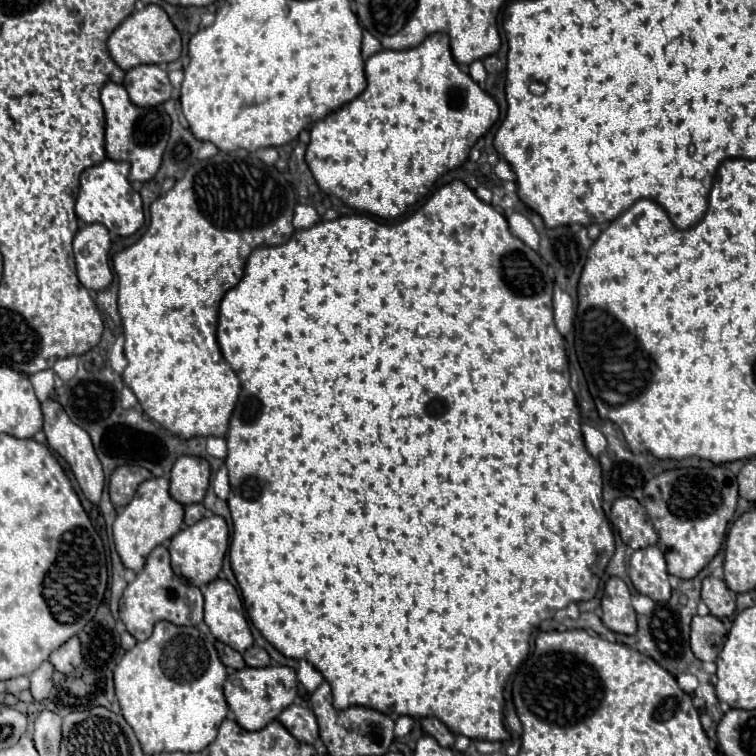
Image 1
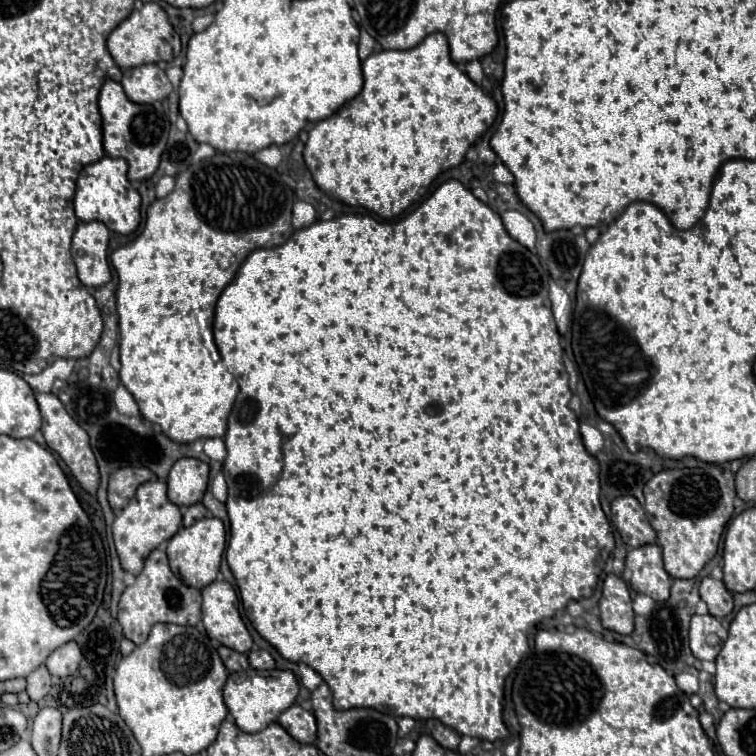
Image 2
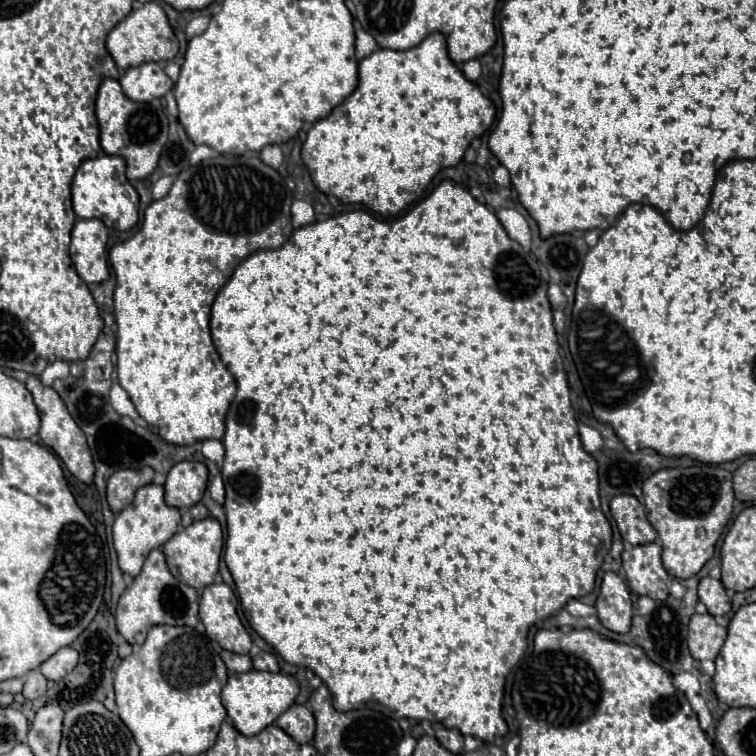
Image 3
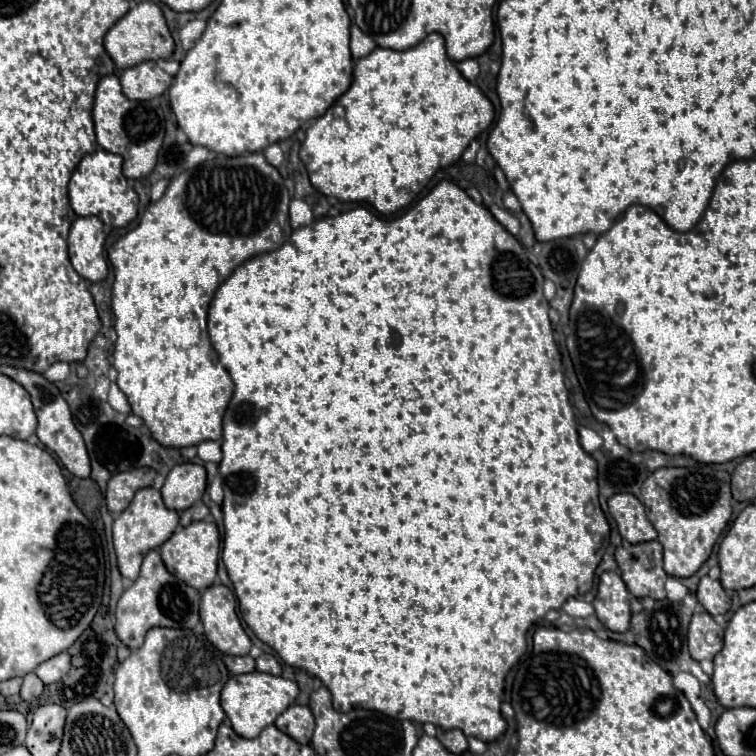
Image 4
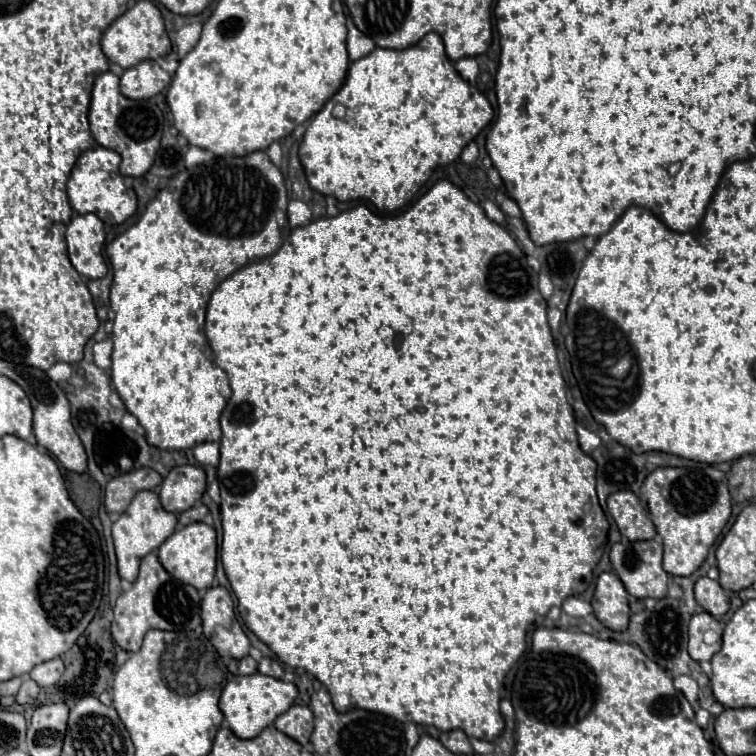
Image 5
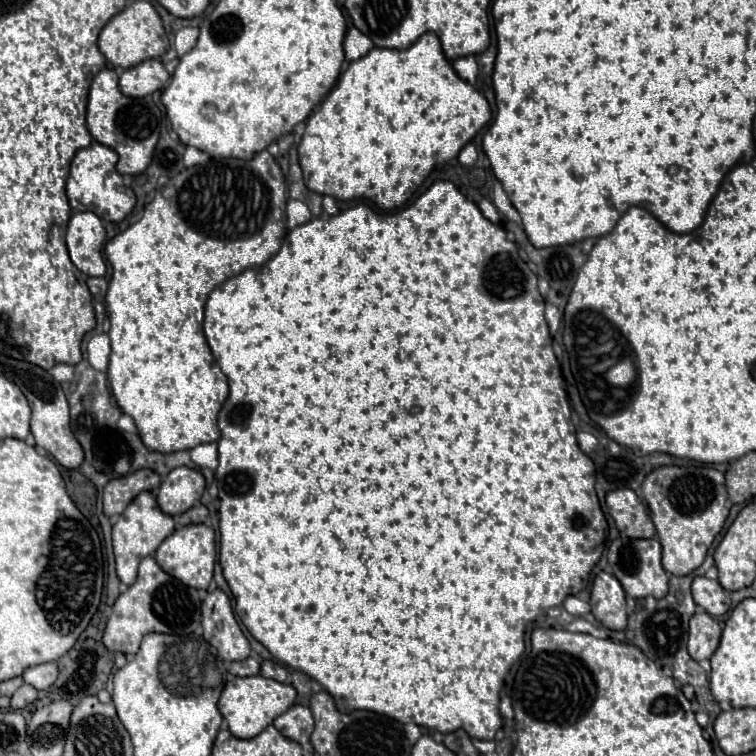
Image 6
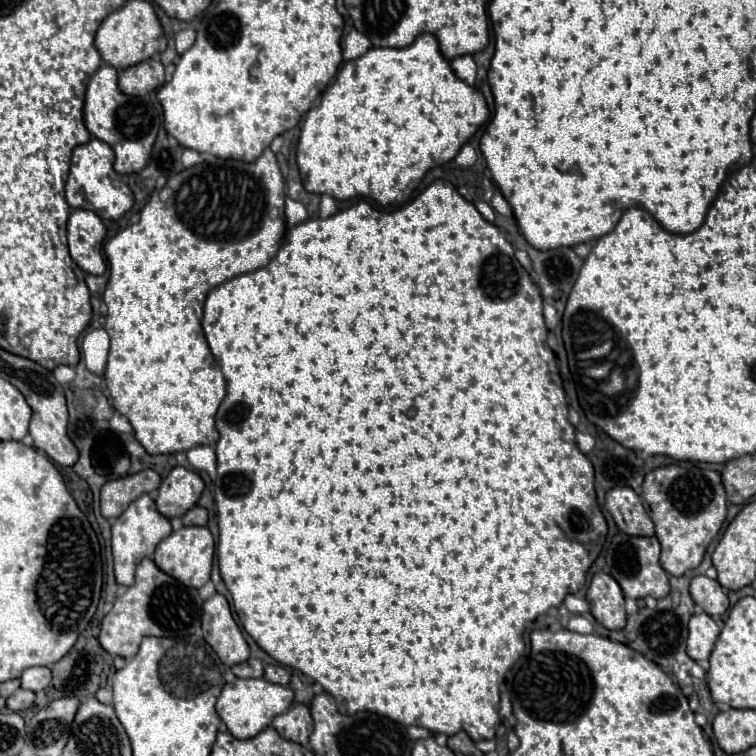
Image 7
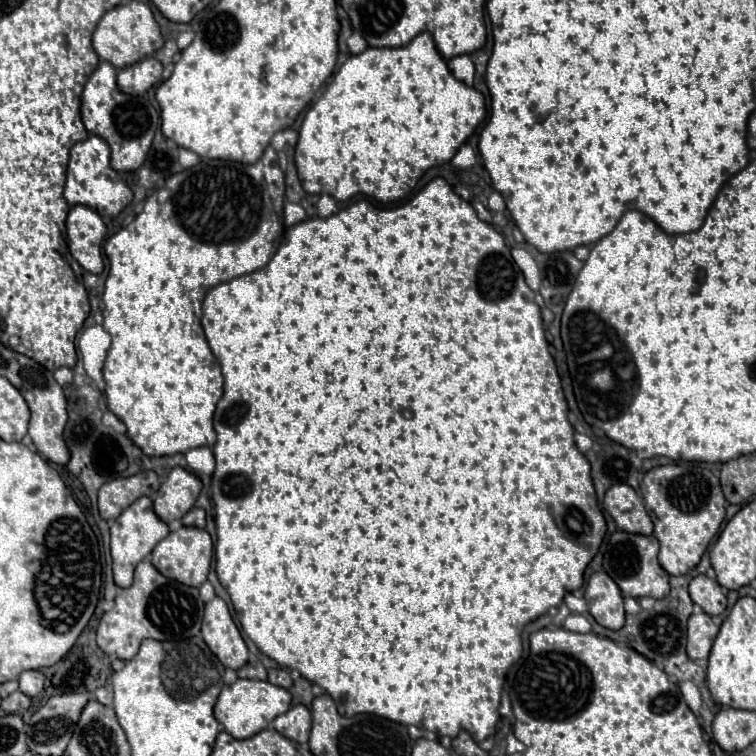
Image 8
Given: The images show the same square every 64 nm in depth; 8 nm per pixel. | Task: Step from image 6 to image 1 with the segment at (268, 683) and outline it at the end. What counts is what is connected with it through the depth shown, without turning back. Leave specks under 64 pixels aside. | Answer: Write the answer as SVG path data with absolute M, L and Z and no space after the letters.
M270 666L270 668L244 668L232 670L224 682L224 696L230 710L236 716L236 722L254 732L264 728L268 722L276 720L282 710L286 710L298 698L298 680L296 672L288 666Z

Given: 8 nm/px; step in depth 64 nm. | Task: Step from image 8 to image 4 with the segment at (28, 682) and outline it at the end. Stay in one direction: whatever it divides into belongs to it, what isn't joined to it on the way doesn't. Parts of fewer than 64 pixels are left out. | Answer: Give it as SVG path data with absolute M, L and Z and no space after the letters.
M62 652L62 654L58 654L58 656L54 656L54 658L46 660L46 662L42 662L42 664L34 670L34 674L36 674L44 684L54 684L54 682L62 680L62 676L64 676L68 670L70 670L70 656L68 656L68 652Z

